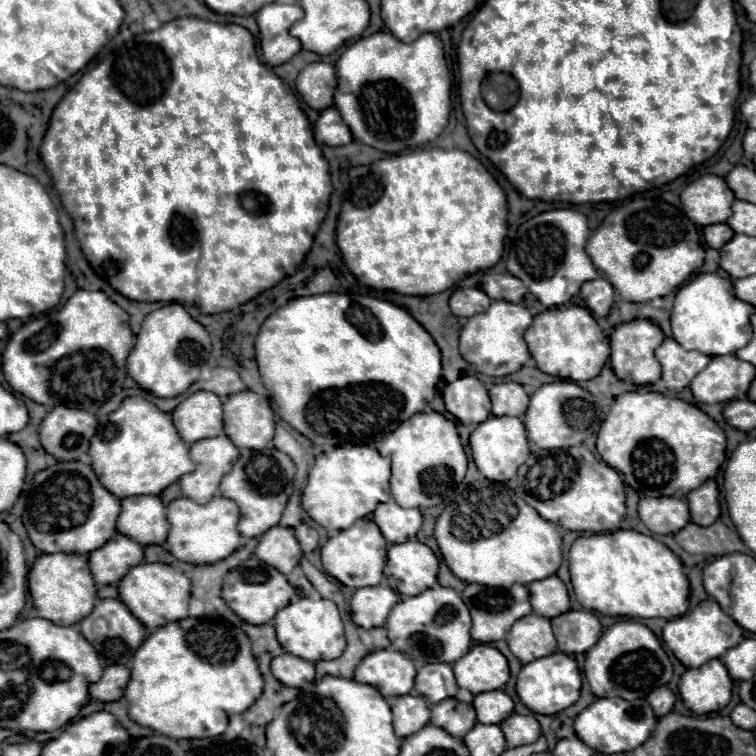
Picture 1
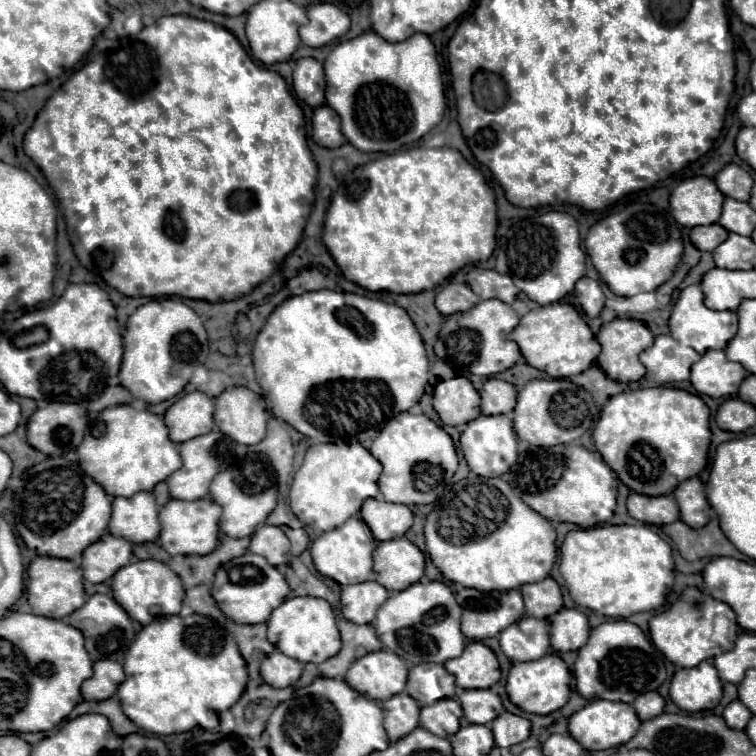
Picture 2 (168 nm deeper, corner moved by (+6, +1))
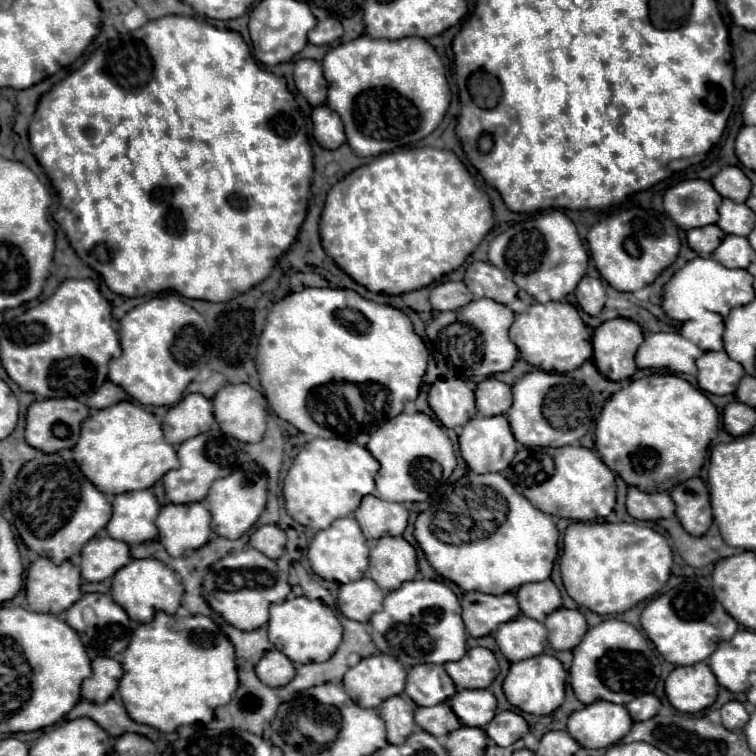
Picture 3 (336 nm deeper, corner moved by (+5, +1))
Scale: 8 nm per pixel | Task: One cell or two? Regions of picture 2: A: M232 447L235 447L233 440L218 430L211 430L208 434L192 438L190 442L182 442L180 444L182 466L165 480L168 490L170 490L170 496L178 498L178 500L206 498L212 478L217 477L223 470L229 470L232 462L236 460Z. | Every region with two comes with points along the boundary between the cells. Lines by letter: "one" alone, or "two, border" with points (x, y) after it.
A: one

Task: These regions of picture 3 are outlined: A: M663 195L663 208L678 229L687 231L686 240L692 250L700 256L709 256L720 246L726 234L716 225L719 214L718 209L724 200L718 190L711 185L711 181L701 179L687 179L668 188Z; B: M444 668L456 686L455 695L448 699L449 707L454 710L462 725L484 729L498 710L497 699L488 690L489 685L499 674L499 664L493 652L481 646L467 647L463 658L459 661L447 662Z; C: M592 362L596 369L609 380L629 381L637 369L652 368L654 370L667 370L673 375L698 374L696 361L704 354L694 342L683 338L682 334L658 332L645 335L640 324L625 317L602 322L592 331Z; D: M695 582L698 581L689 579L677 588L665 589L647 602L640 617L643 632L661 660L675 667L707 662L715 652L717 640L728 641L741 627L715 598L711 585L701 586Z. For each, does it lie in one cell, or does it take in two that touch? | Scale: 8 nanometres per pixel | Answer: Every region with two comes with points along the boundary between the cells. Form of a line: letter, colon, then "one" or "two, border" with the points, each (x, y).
A: two, border (715, 224), (701, 225), (687, 231)
B: two, border (456, 689), (472, 688), (487, 689)
C: two, border (646, 335), (635, 351), (634, 362), (638, 367)
D: one

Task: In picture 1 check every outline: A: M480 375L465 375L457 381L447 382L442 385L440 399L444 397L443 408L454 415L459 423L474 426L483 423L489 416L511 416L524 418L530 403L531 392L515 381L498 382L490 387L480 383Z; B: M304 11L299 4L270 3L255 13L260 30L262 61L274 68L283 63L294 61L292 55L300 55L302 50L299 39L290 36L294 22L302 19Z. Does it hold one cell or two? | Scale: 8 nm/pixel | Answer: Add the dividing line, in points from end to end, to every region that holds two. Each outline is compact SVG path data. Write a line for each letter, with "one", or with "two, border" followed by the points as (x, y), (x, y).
A: two, border (488, 387), (490, 401), (491, 414)
B: one

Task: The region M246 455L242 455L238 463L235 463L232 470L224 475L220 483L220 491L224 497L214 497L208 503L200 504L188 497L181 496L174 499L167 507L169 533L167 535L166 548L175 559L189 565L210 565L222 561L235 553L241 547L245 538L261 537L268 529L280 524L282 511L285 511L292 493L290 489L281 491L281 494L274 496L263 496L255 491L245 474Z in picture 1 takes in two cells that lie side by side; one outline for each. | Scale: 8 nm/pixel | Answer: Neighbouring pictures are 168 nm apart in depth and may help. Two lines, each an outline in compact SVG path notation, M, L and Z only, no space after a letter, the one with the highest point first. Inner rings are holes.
M242 455L238 463L235 463L232 470L228 474L224 475L222 483L220 483L220 491L224 497L228 499L233 499L238 506L240 506L240 523L239 530L240 535L243 535L243 538L252 538L252 537L261 537L264 535L268 529L275 527L280 524L282 517L282 511L285 511L287 507L287 502L289 502L292 493L289 492L290 489L285 489L281 491L281 494L274 496L263 496L255 491L255 488L250 484L249 480L246 478L245 474L245 464L246 464L246 455Z
M188 497L174 499L167 507L169 533L166 548L175 559L189 565L210 565L222 561L241 547L240 506L228 497L214 497L200 504Z

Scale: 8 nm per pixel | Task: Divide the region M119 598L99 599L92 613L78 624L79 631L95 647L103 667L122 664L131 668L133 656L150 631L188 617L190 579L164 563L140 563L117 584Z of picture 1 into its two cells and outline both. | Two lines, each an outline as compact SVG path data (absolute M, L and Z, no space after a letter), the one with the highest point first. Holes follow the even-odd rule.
M140 563L128 570L128 574L117 584L119 598L129 611L138 618L148 632L180 621L188 617L188 601L190 601L190 579L176 571L172 565L164 563Z
M120 598L97 600L92 613L80 621L78 628L81 635L95 647L103 667L122 664L129 669L133 666L134 653L149 633Z

